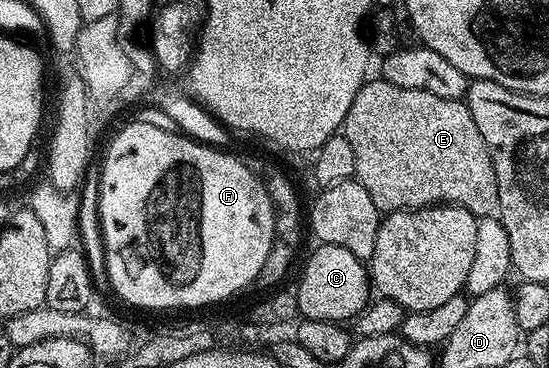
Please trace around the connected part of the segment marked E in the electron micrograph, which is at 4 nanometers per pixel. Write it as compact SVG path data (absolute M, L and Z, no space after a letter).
M368 79L363 82L361 91L357 91L357 99L353 99L353 107L349 107L345 115L341 132L345 139L349 139L349 144L353 147L353 156L357 163L354 180L359 181L361 187L365 187L365 191L369 191L369 199L373 199L380 214L396 213L402 209L425 209L429 205L442 204L460 205L477 218L490 217L498 210L497 175L493 171L493 159L489 155L489 147L485 147L485 139L481 139L481 131L477 131L477 123L473 123L473 115L469 115L466 100L441 99L441 95L433 95L433 91L397 87L382 79L376 79L376 81Z

